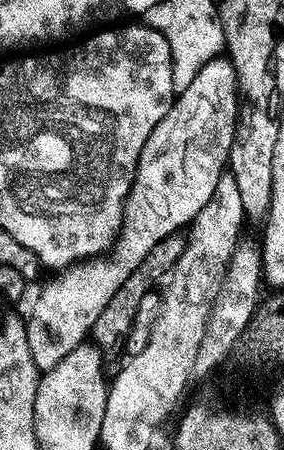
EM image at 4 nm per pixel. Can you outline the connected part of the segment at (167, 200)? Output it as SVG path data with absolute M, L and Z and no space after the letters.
M229 58L213 59L175 98L172 109L160 125L156 125L156 133L148 137L148 145L142 154L138 166L138 175L134 178L134 188L126 198L126 216L122 218L122 231L113 251L105 257L79 263L54 277L54 280L42 291L38 304L34 307L34 320L26 324L28 345L32 345L32 357L36 357L39 372L45 373L56 369L68 353L76 353L80 345L91 338L90 330L97 328L101 317L111 310L118 291L130 277L141 267L141 263L160 241L185 232L196 217L204 211L204 205L216 197L216 185L228 173L230 166L230 151L234 148L236 129L240 122L240 96L238 93L238 78L236 69Z

